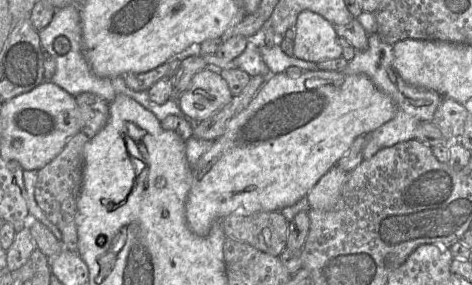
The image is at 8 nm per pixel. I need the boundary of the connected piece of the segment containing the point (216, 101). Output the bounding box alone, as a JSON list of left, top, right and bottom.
[178,69,233,121]

